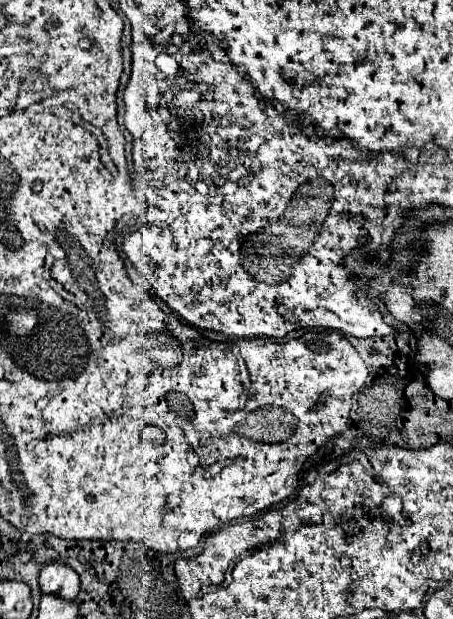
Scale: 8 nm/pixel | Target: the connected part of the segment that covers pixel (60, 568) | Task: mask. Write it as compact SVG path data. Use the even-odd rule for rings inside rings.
M48 561L40 571L40 589L42 593L58 593L64 599L76 599L80 577L64 561Z

